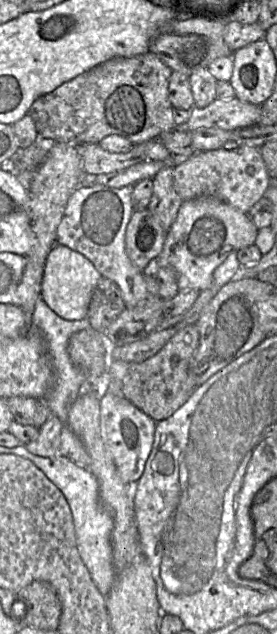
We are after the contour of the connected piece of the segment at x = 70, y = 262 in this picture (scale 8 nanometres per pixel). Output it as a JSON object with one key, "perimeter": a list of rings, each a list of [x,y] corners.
{"perimeter":[[[62,244],[50,251],[44,269],[41,298],[61,318],[80,320],[86,318],[92,293],[102,275],[81,253]]]}

